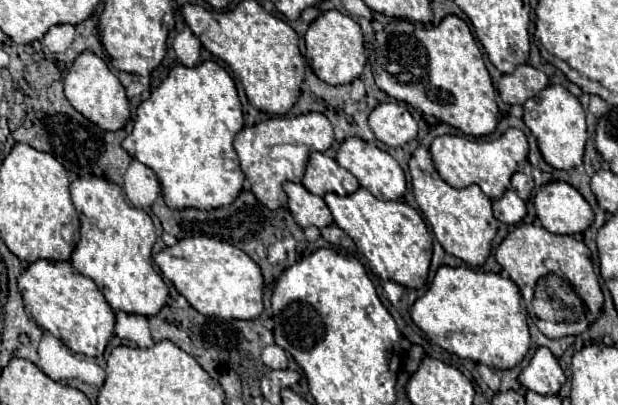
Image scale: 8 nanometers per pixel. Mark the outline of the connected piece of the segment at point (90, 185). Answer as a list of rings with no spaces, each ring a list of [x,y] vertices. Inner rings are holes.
[[[77,178],[71,182],[71,198],[77,208],[79,220],[81,220],[81,238],[75,244],[75,250],[71,254],[73,268],[91,278],[97,288],[103,292],[105,300],[111,304],[113,312],[129,312],[129,314],[143,314],[143,316],[153,316],[157,314],[165,302],[167,302],[167,286],[161,278],[161,274],[153,268],[153,258],[151,258],[151,248],[157,240],[153,220],[149,218],[147,212],[141,208],[129,206],[123,198],[123,192],[117,184],[111,184],[105,178]]]

